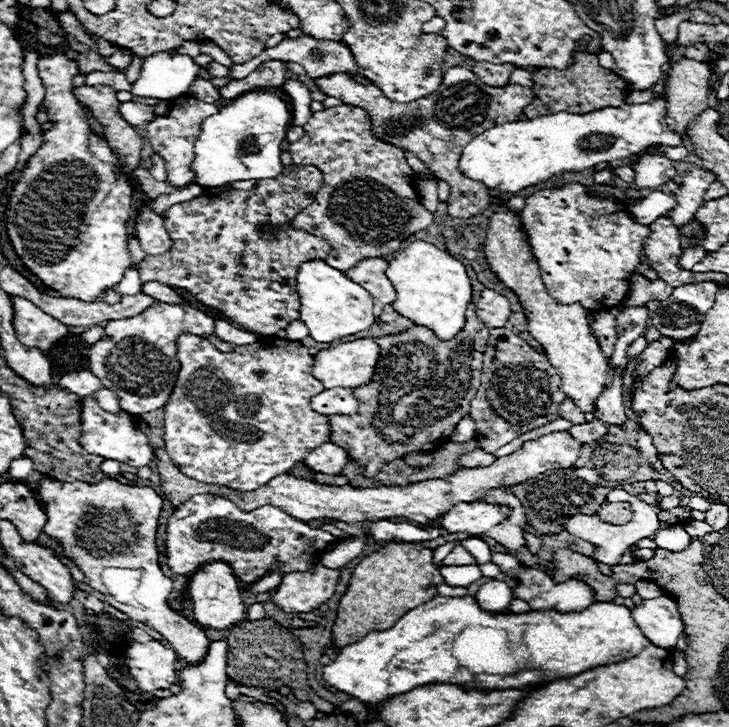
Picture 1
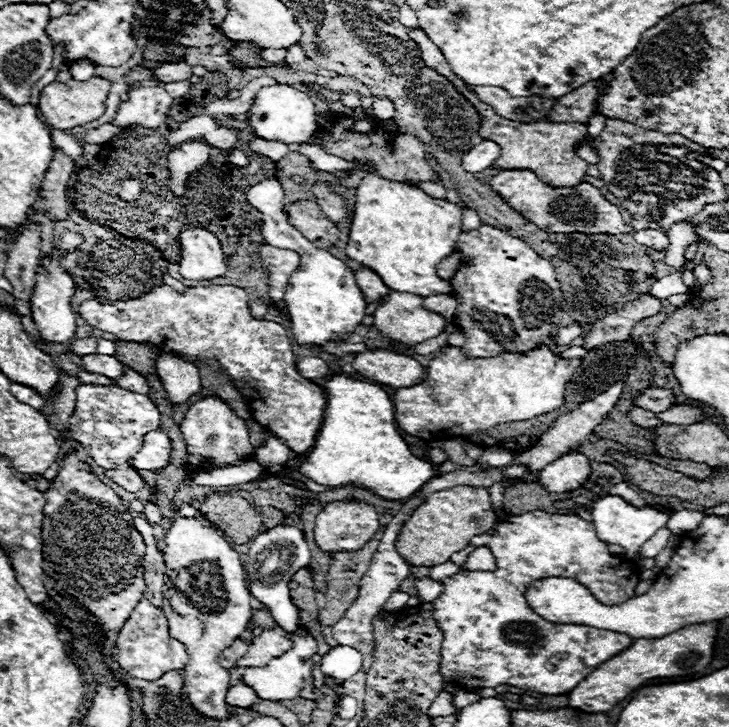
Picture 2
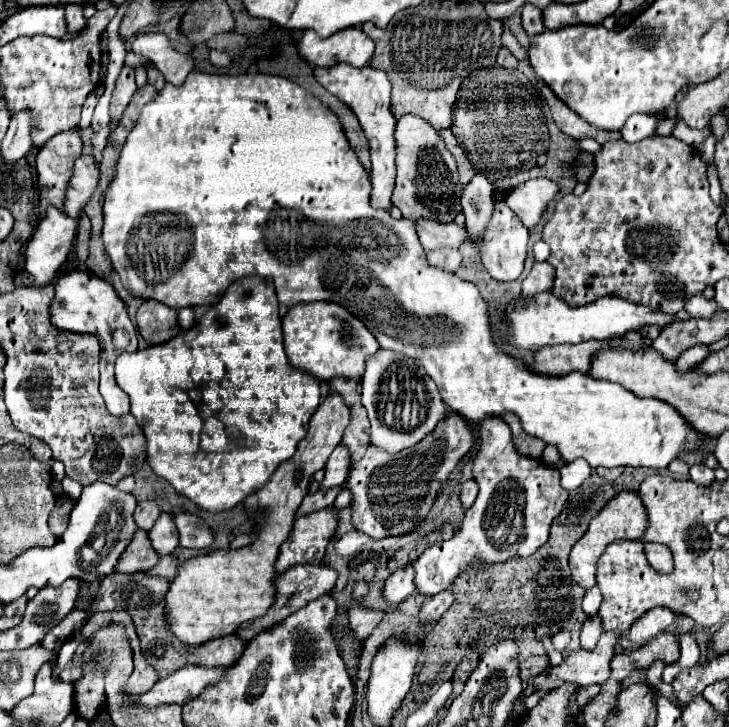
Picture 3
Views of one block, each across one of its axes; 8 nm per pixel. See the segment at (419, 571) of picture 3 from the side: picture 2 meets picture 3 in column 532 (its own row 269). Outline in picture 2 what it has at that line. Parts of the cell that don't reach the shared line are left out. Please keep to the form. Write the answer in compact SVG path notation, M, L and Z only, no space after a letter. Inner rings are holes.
M482 224L480 228L460 234L456 250L462 254L462 266L450 280L452 296L458 302L456 316L452 322L460 326L458 330L466 336L466 342L460 346L468 358L494 358L502 352L526 352L540 346L548 336L558 330L562 320L562 290L556 280L554 268L548 260L540 258L526 242L520 238L508 236L498 228Z

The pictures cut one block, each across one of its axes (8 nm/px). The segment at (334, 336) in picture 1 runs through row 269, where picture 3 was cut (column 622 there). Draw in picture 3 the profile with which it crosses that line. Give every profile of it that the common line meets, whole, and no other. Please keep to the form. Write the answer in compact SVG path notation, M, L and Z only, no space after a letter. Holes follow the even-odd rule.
M542 292L536 294L532 298L520 298L518 302L514 302L508 310L508 318L512 322L512 332L508 336L508 340L524 350L538 350L546 344L578 344L582 340L594 338L594 340L606 340L612 336L622 336L626 332L646 332L648 326L656 324L658 328L664 328L666 324L678 320L674 316L666 316L660 312L650 312L646 306L640 304L632 304L626 302L622 298L616 296L604 296L592 304L584 304L584 306L568 306L566 302L558 300L554 294L550 292Z

